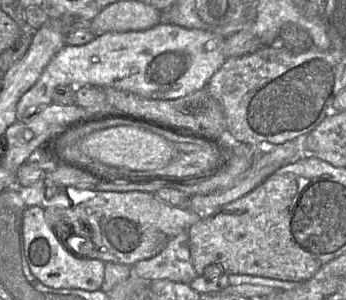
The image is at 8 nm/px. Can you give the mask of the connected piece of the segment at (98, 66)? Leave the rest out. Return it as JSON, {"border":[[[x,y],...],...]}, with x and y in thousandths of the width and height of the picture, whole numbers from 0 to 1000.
{"border":[[[462,73],[416,103],[306,107],[251,147],[185,150],[136,213],[104,277],[75,303],[46,353],[46,400],[78,410],[150,340],[156,297],[171,283],[324,290],[422,327],[503,333],[592,293],[607,260],[656,200],[645,180],[650,127],[581,97]]]}

